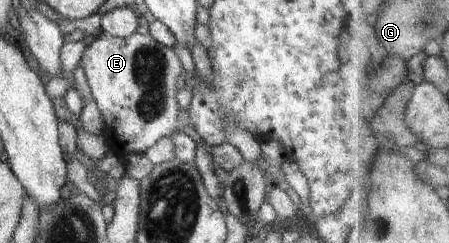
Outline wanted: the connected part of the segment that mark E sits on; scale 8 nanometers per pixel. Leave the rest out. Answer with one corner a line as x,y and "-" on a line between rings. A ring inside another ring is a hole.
104,32
85,48
80,63
103,116
103,137
122,162
126,163
131,153
144,153
163,136
181,129
175,96
177,79
184,69
173,48
138,32
128,38

